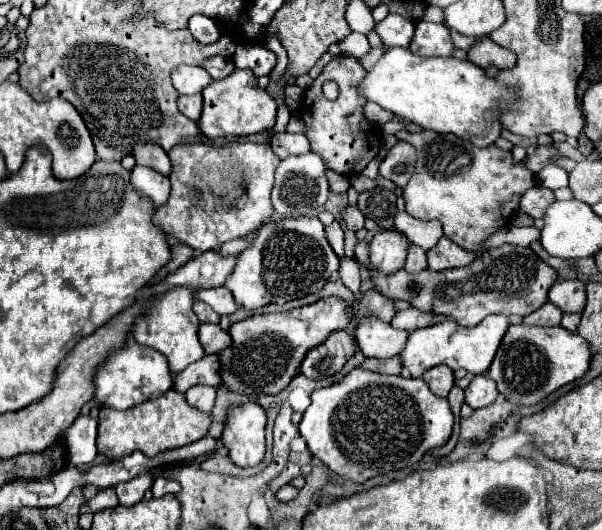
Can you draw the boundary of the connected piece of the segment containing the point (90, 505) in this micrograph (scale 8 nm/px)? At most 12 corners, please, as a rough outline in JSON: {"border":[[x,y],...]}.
{"border":[[114,488],[100,490],[82,512],[100,512],[118,506]]}

